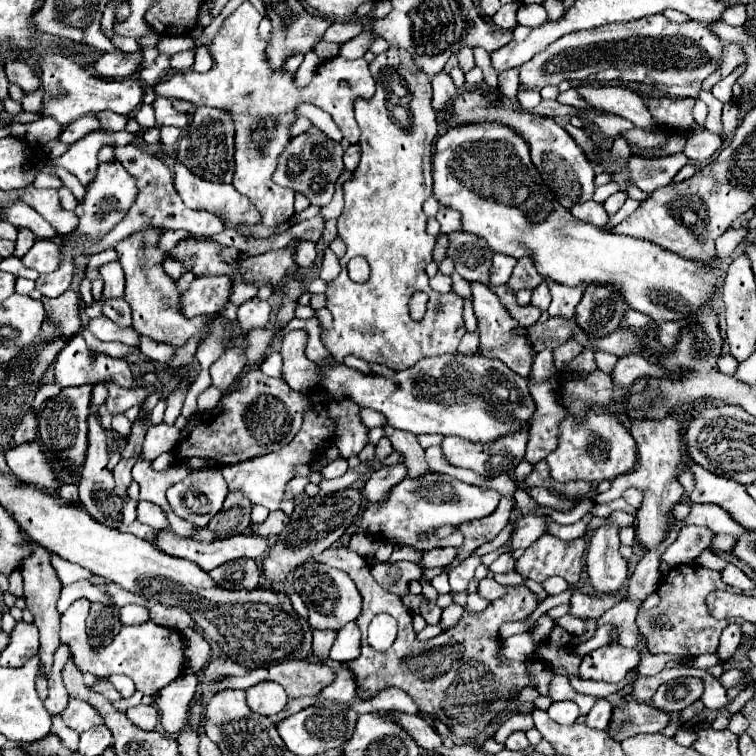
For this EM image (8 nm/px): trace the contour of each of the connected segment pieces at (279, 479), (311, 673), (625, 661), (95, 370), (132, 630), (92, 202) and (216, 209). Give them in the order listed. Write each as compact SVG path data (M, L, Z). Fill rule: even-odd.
M330 401L322 404L310 402L304 413L304 424L302 424L300 432L282 450L278 450L274 454L258 456L254 460L238 462L234 466L222 466L220 470L222 470L222 476L224 476L226 484L228 484L228 488L232 492L246 494L246 498L252 504L262 504L268 510L278 510L280 508L280 500L284 496L284 488L286 488L288 480L292 480L292 476L294 476L294 466L296 464L308 464L312 452L318 450L318 446L322 446L328 438L334 436L334 422L332 422L332 418L328 418L327 412L329 403Z
M291 660L252 670L245 676L248 678L248 684L244 688L222 688L222 690L246 690L258 682L270 680L280 684L285 689L289 699L316 696L322 688L326 688L334 682L336 672L332 668L328 668L326 664L311 664L305 660ZM304 664L306 664L306 668L304 668Z
M612 642L598 648L582 658L578 676L584 680L600 680L608 684L618 684L632 668L636 668L640 656L634 648L620 646Z
M76 334L66 348L56 358L56 384L64 386L80 386L86 382L106 382L122 388L132 388L136 384L128 362L124 358L112 358L108 354L94 354L90 358L88 346L84 338Z
M78 598L60 618L60 638L62 638L62 642L70 644L74 664L82 672L90 672L94 676L124 674L134 680L136 690L150 694L150 696L156 696L162 688L182 674L184 644L182 644L182 634L178 630L158 626L150 620L140 626L122 626L120 634L112 640L112 644L106 650L96 652L88 644L84 616L86 616L86 598Z
M116 160L102 162L98 166L98 172L94 180L86 186L86 196L82 202L78 202L80 208L76 208L78 226L74 234L106 234L110 232L118 222L122 222L124 214L134 204L134 198L138 196L138 186L134 182L134 176L130 176L124 166L116 166Z
M180 162L174 164L174 186L176 186L182 202L186 202L188 208L202 208L202 210L208 210L212 214L222 214L224 224L230 228L238 228L238 224L260 222L258 210L250 204L250 200L246 196L242 196L238 190L234 190L232 184L218 184L218 182L202 180L196 174L192 174L190 170L186 170L186 166L182 166Z

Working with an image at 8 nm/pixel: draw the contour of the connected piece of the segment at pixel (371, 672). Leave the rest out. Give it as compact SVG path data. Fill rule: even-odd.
M338 546L324 550L322 554L314 556L314 560L344 570L356 582L356 588L362 596L362 614L356 620L362 632L362 652L356 660L340 662L342 668L346 668L354 676L356 690L360 694L364 692L378 694L384 688L392 688L392 686L402 688L416 702L420 712L444 722L452 730L452 734L458 736L458 740L468 742L470 738L476 738L492 722L494 716L506 710L506 702L510 698L514 698L524 686L530 686L524 662L512 660L508 664L502 664L496 658L496 650L502 644L498 636L500 624L522 620L534 612L534 606L538 606L538 596L532 590L528 590L524 584L510 586L502 598L494 600L480 614L464 612L462 620L456 626L444 630L436 638L418 640L412 630L412 616L402 604L400 596L386 592L372 578L366 558L358 556L356 552L350 552L344 546ZM378 612L388 612L398 622L396 642L382 654L374 652L366 644L368 622Z

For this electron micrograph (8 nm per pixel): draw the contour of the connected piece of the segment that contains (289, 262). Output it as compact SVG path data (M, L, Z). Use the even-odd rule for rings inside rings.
M298 240L290 242L286 248L266 252L256 258L248 258L242 264L242 274L246 280L256 280L258 284L262 282L272 282L272 286L280 286L280 282L286 278L286 272L296 264L294 260L294 246Z

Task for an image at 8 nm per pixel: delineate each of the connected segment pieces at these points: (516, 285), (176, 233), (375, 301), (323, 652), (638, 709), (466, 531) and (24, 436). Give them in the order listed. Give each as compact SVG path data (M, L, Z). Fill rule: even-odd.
M524 256L524 258L518 258L518 264L512 272L508 286L510 286L510 290L518 292L520 288L538 288L542 282L544 282L544 278L536 272L532 258Z
M163 230L160 234L160 239L158 242L158 248L163 250L165 253L168 253L170 248L174 248L182 238L186 238L188 232L185 230Z
M390 46L388 52L378 54L370 62L370 72L376 80L374 98L354 100L354 116L362 130L358 142L362 158L354 172L354 180L344 184L346 204L342 216L338 218L338 238L346 244L346 254L340 260L340 276L328 282L326 308L334 316L334 328L326 334L322 332L322 342L332 356L338 358L338 362L342 362L346 354L354 354L366 362L384 364L398 372L414 366L422 358L456 352L458 334L460 338L466 334L462 320L464 300L452 292L434 292L424 272L426 264L432 262L432 250L436 246L436 238L426 234L426 216L422 212L424 200L432 196L432 144L438 132L436 112L432 108L430 78L422 74L418 66L414 66L410 52L396 46ZM354 256L364 256L370 264L370 280L364 284L352 282L346 274L346 264ZM414 292L426 292L430 296L426 316L418 322L408 316L408 300Z
M314 628L314 644L312 644L312 652L318 654L318 658L324 658L326 664L330 664L328 652L330 652L334 640L336 640L336 634L338 634L336 630L318 630L318 628Z
M626 696L620 704L614 706L606 732L616 742L622 742L642 732L660 732L668 726L668 722L670 716L666 712L644 702L636 702L632 696Z
M502 498L498 508L494 510L494 514L482 518L482 520L474 520L474 522L466 522L466 524L458 526L458 530L462 530L462 534L464 534L464 544L462 544L462 550L458 548L458 558L464 560L470 556L470 552L474 548L490 542L508 524L510 508L512 508L512 498Z
M28 410L26 418L22 418L22 422L18 424L18 428L14 432L14 444L24 444L30 440L36 440L36 426L38 426L36 414L32 410Z

